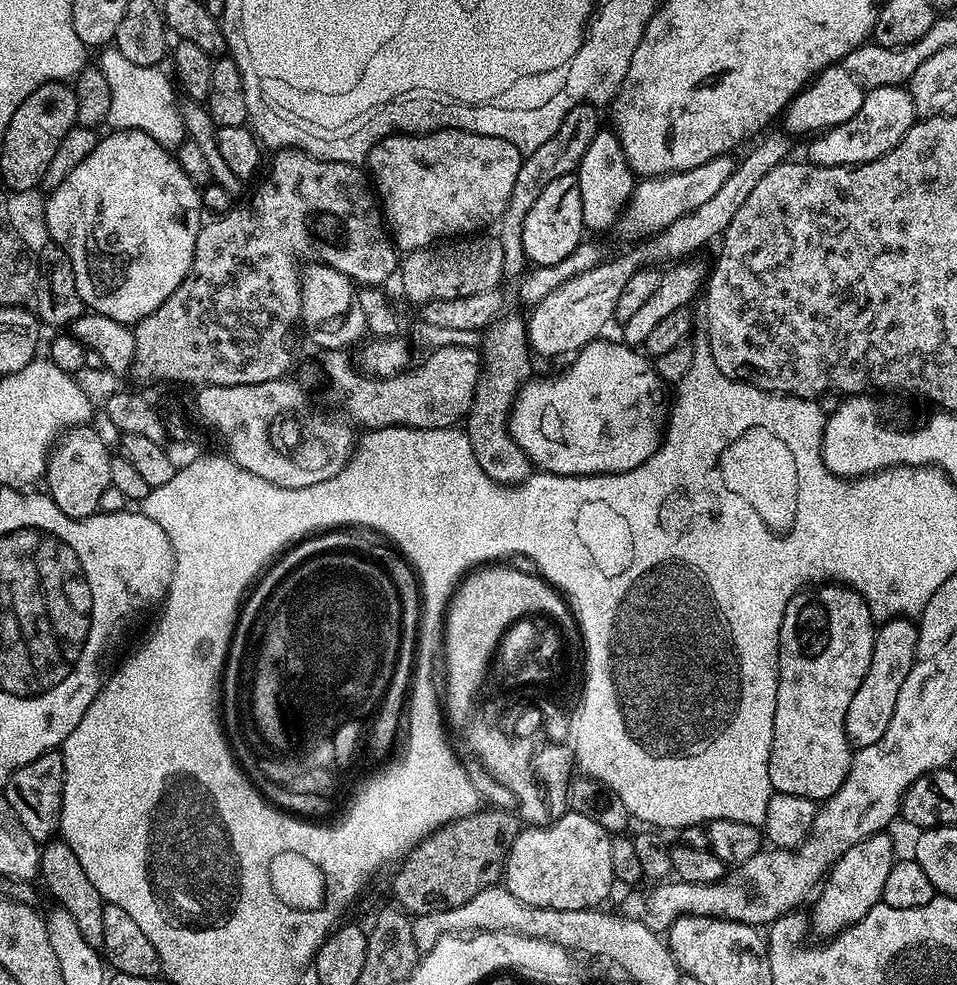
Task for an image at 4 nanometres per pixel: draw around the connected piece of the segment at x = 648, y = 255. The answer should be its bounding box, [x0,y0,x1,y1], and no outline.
[526,132,791,357]

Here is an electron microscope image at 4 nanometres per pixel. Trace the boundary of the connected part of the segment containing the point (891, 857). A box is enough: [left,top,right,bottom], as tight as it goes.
[810,831,898,938]

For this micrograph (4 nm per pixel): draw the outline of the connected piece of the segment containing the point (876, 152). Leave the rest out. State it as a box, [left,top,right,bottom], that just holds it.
[807,87,918,166]

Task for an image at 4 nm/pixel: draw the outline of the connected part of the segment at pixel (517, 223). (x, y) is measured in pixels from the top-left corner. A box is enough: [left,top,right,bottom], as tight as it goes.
[498,104,602,277]

